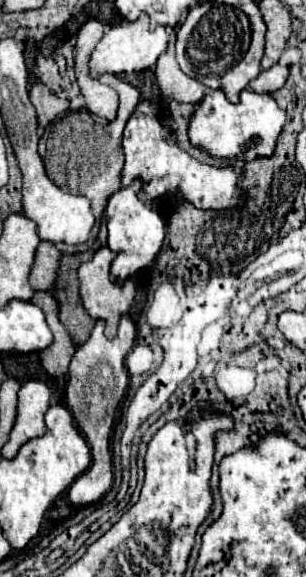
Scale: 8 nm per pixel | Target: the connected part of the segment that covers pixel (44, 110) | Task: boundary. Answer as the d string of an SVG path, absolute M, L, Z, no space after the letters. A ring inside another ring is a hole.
M36 82L30 90L30 102L36 108L38 114L38 126L46 128L58 114L64 114L68 110L68 102L54 96L42 82Z

